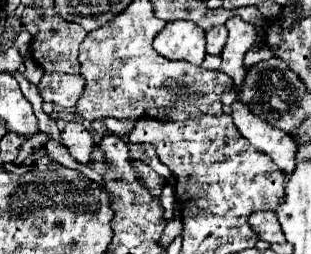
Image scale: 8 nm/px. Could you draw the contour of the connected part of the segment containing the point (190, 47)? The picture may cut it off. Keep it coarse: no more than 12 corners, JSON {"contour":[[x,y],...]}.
{"contour":[[170,21],[154,49],[172,61],[202,65],[206,33]]}

